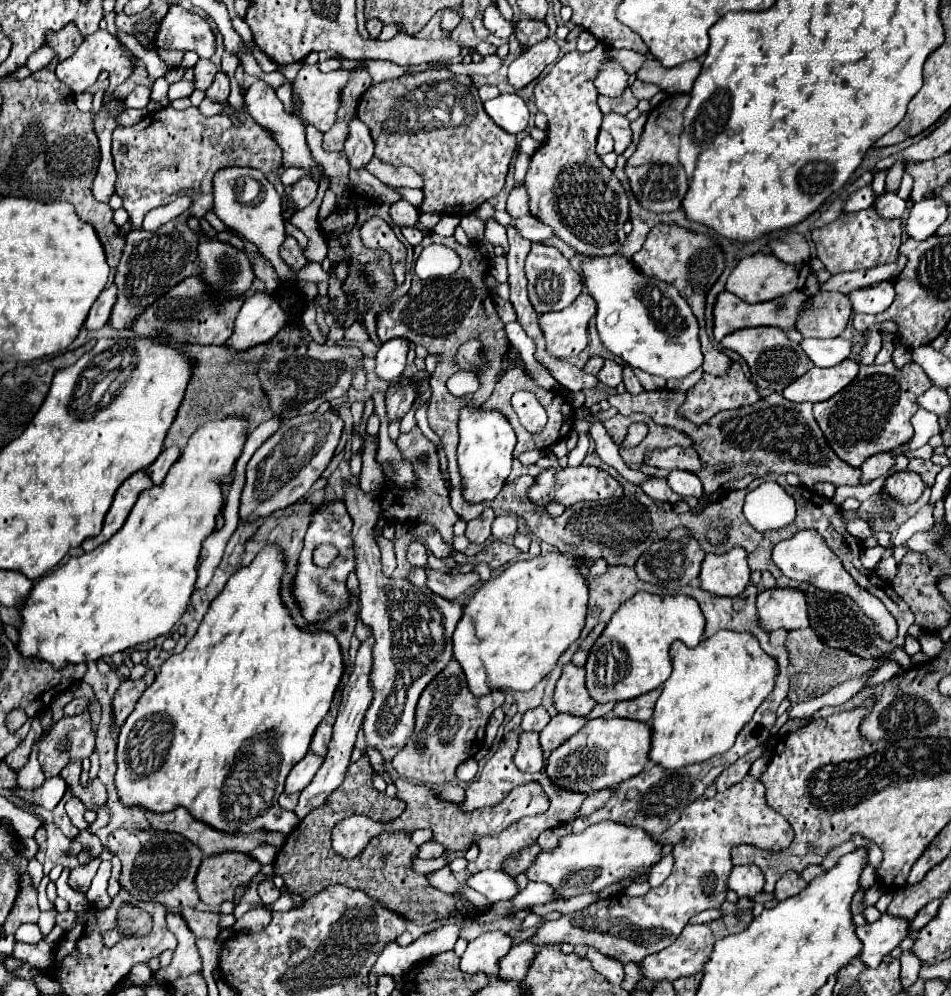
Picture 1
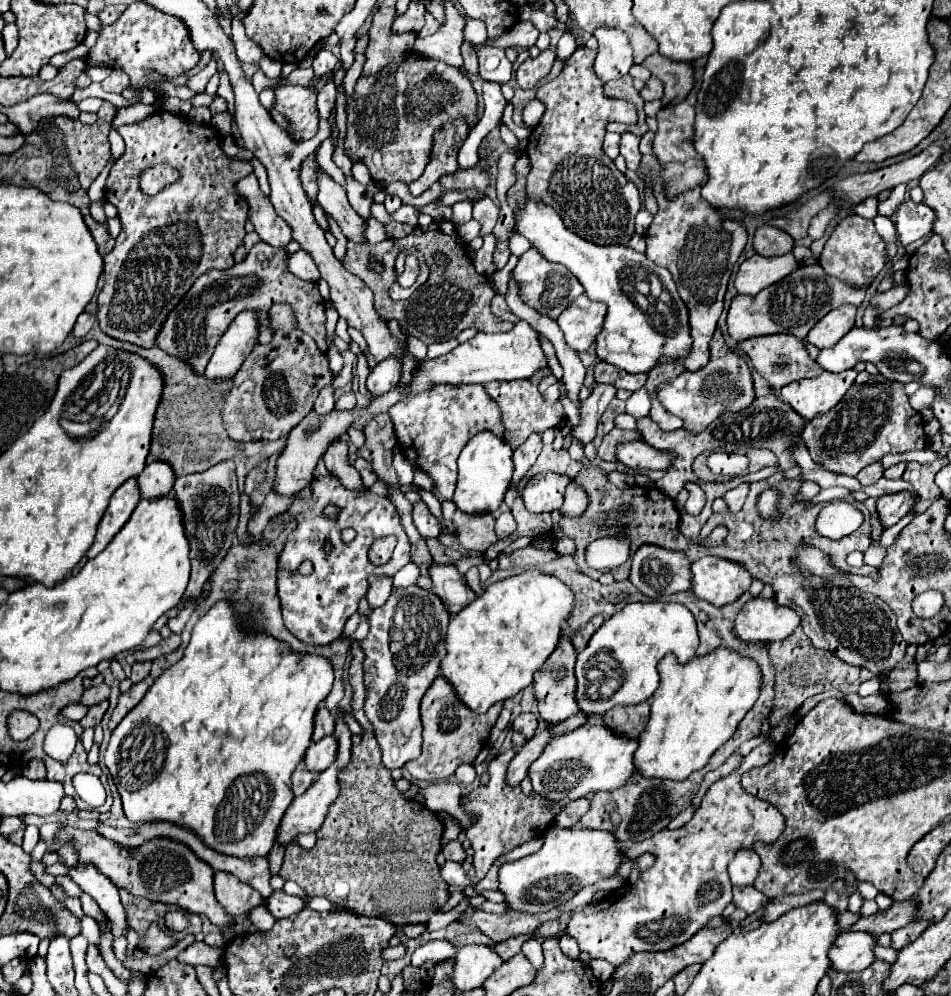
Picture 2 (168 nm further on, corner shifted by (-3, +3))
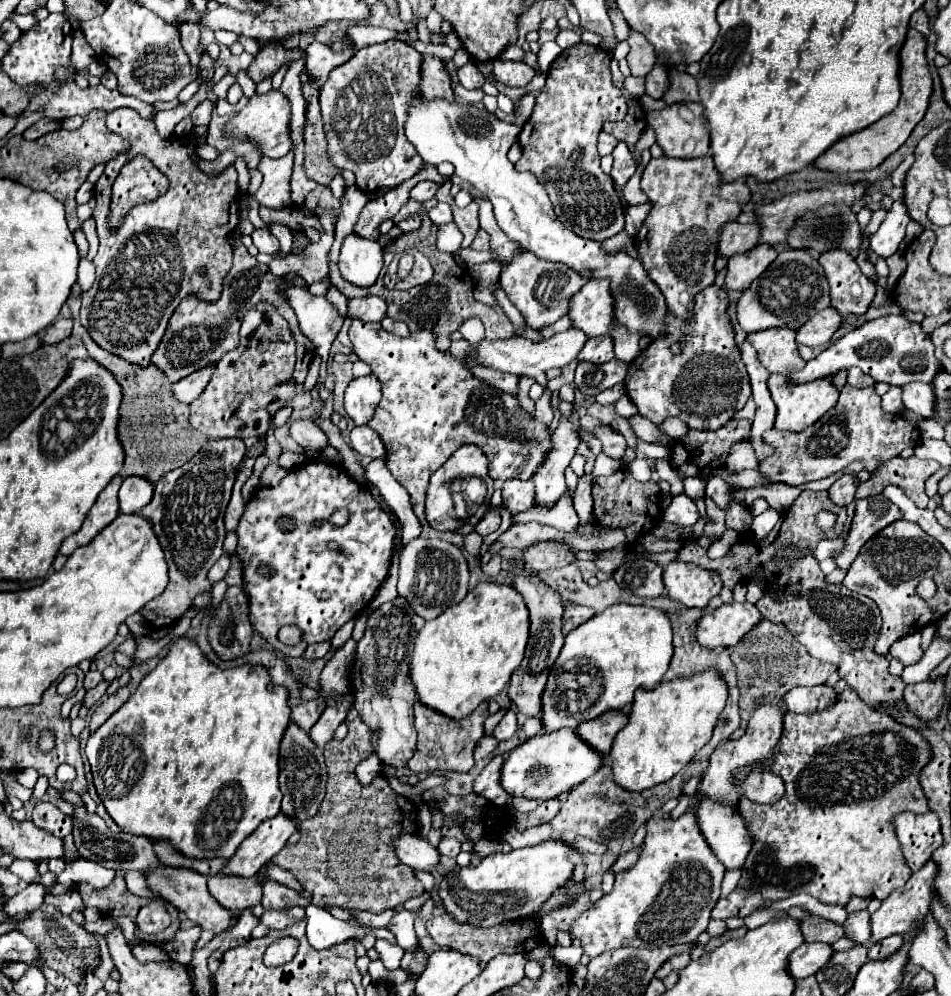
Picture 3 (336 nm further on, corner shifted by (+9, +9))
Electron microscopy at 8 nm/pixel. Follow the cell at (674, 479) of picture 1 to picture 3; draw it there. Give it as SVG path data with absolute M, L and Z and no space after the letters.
M688 495L672 497L672 503L664 511L664 521L676 523L676 525L682 525L682 527L692 527L698 519L700 519L698 507L696 507L694 499L690 499Z

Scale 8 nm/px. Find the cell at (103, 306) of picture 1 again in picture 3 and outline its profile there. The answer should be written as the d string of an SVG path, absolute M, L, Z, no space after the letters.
M58 319L58 321L54 321L54 323L44 331L42 343L46 343L46 345L56 345L56 343L60 343L64 337L68 337L70 333L72 333L72 319Z

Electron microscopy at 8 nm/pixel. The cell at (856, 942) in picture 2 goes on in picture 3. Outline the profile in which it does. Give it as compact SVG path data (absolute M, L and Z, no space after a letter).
M804 943L788 955L788 973L792 973L792 979L816 975L828 963L830 955L832 947L826 943Z

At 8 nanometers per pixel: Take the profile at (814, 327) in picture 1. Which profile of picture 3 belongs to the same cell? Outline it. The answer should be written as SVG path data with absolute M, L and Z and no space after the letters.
M828 307L824 311L818 311L814 317L806 321L804 327L800 327L796 341L798 345L810 345L810 347L826 345L832 339L832 335L840 329L840 325L842 325L840 313Z

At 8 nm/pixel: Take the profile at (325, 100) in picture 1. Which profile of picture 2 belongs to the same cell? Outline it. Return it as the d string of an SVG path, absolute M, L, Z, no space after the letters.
M282 85L276 89L276 107L272 119L284 127L286 123L296 133L296 139L312 139L318 131L320 113L316 107L316 93L302 85Z

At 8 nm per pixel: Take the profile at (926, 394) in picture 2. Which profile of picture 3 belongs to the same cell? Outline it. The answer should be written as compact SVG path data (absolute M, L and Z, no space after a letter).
M890 387L890 391L882 397L882 409L886 413L902 413L902 389L900 387Z

